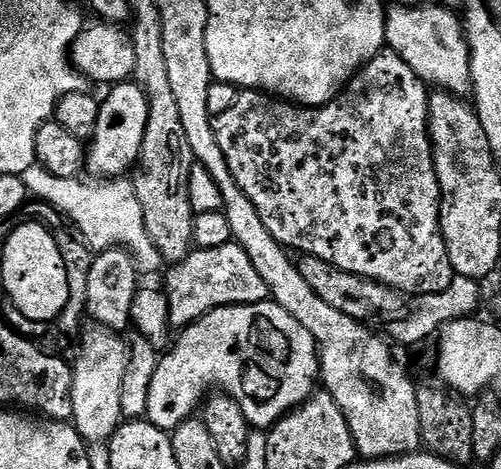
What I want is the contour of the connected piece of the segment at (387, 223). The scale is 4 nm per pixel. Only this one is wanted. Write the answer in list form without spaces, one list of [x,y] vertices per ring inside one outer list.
[[[383,49],[370,63],[367,63],[349,83],[343,86],[338,96],[323,107],[304,107],[290,101],[283,101],[253,89],[236,87],[232,83],[215,82],[208,93],[208,113],[212,121],[212,133],[216,133],[216,145],[220,145],[224,153],[224,161],[228,161],[228,169],[232,169],[232,177],[236,177],[236,185],[256,205],[256,213],[260,213],[260,221],[276,237],[276,241],[287,249],[302,251],[303,256],[315,255],[348,273],[356,273],[365,279],[388,285],[402,292],[406,297],[419,295],[435,295],[454,280],[454,266],[450,263],[446,242],[442,236],[442,226],[438,220],[442,205],[442,190],[434,168],[434,151],[430,148],[430,127],[428,125],[428,109],[431,92],[421,77],[407,65],[394,51]]]

